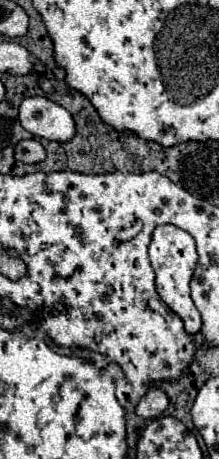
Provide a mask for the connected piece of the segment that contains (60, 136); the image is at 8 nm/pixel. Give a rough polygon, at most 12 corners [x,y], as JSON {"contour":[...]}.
{"contour":[[43,96],[25,98],[19,118],[33,136],[69,142],[73,116]]}

